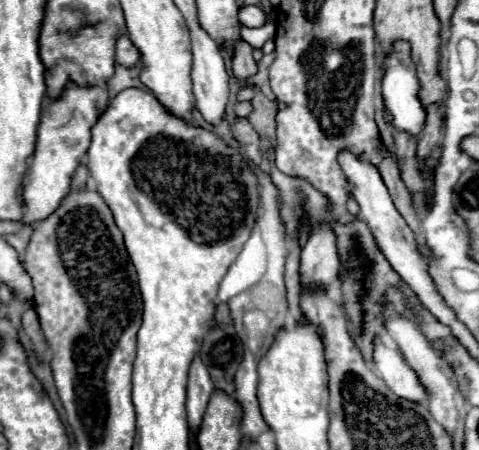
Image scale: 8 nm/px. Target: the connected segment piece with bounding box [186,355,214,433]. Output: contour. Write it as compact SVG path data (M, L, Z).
M196 355L190 365L190 379L188 379L188 397L186 397L186 411L188 411L188 425L196 433L204 415L204 409L214 393L214 385L208 377L208 371L202 359Z

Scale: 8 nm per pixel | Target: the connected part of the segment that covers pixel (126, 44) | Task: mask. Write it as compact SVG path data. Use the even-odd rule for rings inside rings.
M122 35L116 43L116 63L124 65L124 67L132 67L138 61L140 61L138 49L132 45L132 41L126 35Z

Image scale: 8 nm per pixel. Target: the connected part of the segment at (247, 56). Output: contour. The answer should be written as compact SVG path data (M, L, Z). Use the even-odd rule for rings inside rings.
M240 43L238 45L238 51L234 55L234 61L232 61L232 73L238 81L240 87L246 87L248 85L248 79L254 77L258 71L254 59L252 59L252 47L248 43Z

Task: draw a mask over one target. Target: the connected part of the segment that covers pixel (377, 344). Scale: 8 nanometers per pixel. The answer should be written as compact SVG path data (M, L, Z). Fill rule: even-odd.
M382 337L374 339L374 365L378 369L378 375L394 395L412 403L428 401L428 391L420 383L416 371L404 359L402 351Z

